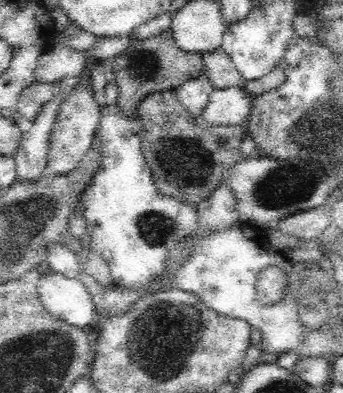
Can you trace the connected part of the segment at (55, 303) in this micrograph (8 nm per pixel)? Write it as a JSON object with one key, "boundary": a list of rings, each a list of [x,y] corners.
{"boundary":[[[53,270],[41,273],[37,294],[44,309],[66,325],[78,328],[93,325],[98,316],[91,294],[81,279],[71,279]]]}

